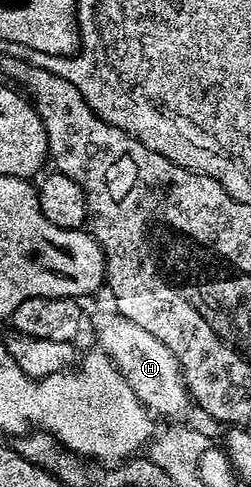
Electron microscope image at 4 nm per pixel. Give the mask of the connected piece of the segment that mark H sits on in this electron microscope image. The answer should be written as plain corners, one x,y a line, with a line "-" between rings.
115,310
104,312
96,320
96,340
99,351
107,354
118,366
118,370
138,394
138,398
144,403
149,413
162,416
180,416
190,408
190,395
187,385
184,384
184,376
180,372
180,364
170,354
154,334
147,330
142,330
142,326
137,326
130,322
130,318
120,315

